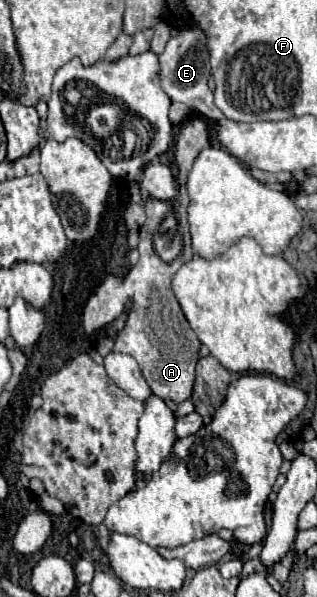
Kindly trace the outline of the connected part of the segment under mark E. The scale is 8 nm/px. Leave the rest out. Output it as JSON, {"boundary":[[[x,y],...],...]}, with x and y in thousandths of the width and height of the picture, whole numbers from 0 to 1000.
{"boundary":[[[625,45],[580,49],[555,62],[543,62],[517,89],[498,95],[498,109],[505,109],[505,119],[498,119],[505,142],[517,156],[536,162],[536,169],[587,173],[606,186],[631,189],[656,203],[688,203],[707,196],[694,183],[675,176],[669,152],[656,149],[662,106],[656,106],[656,89],[650,89],[650,62]]]}

